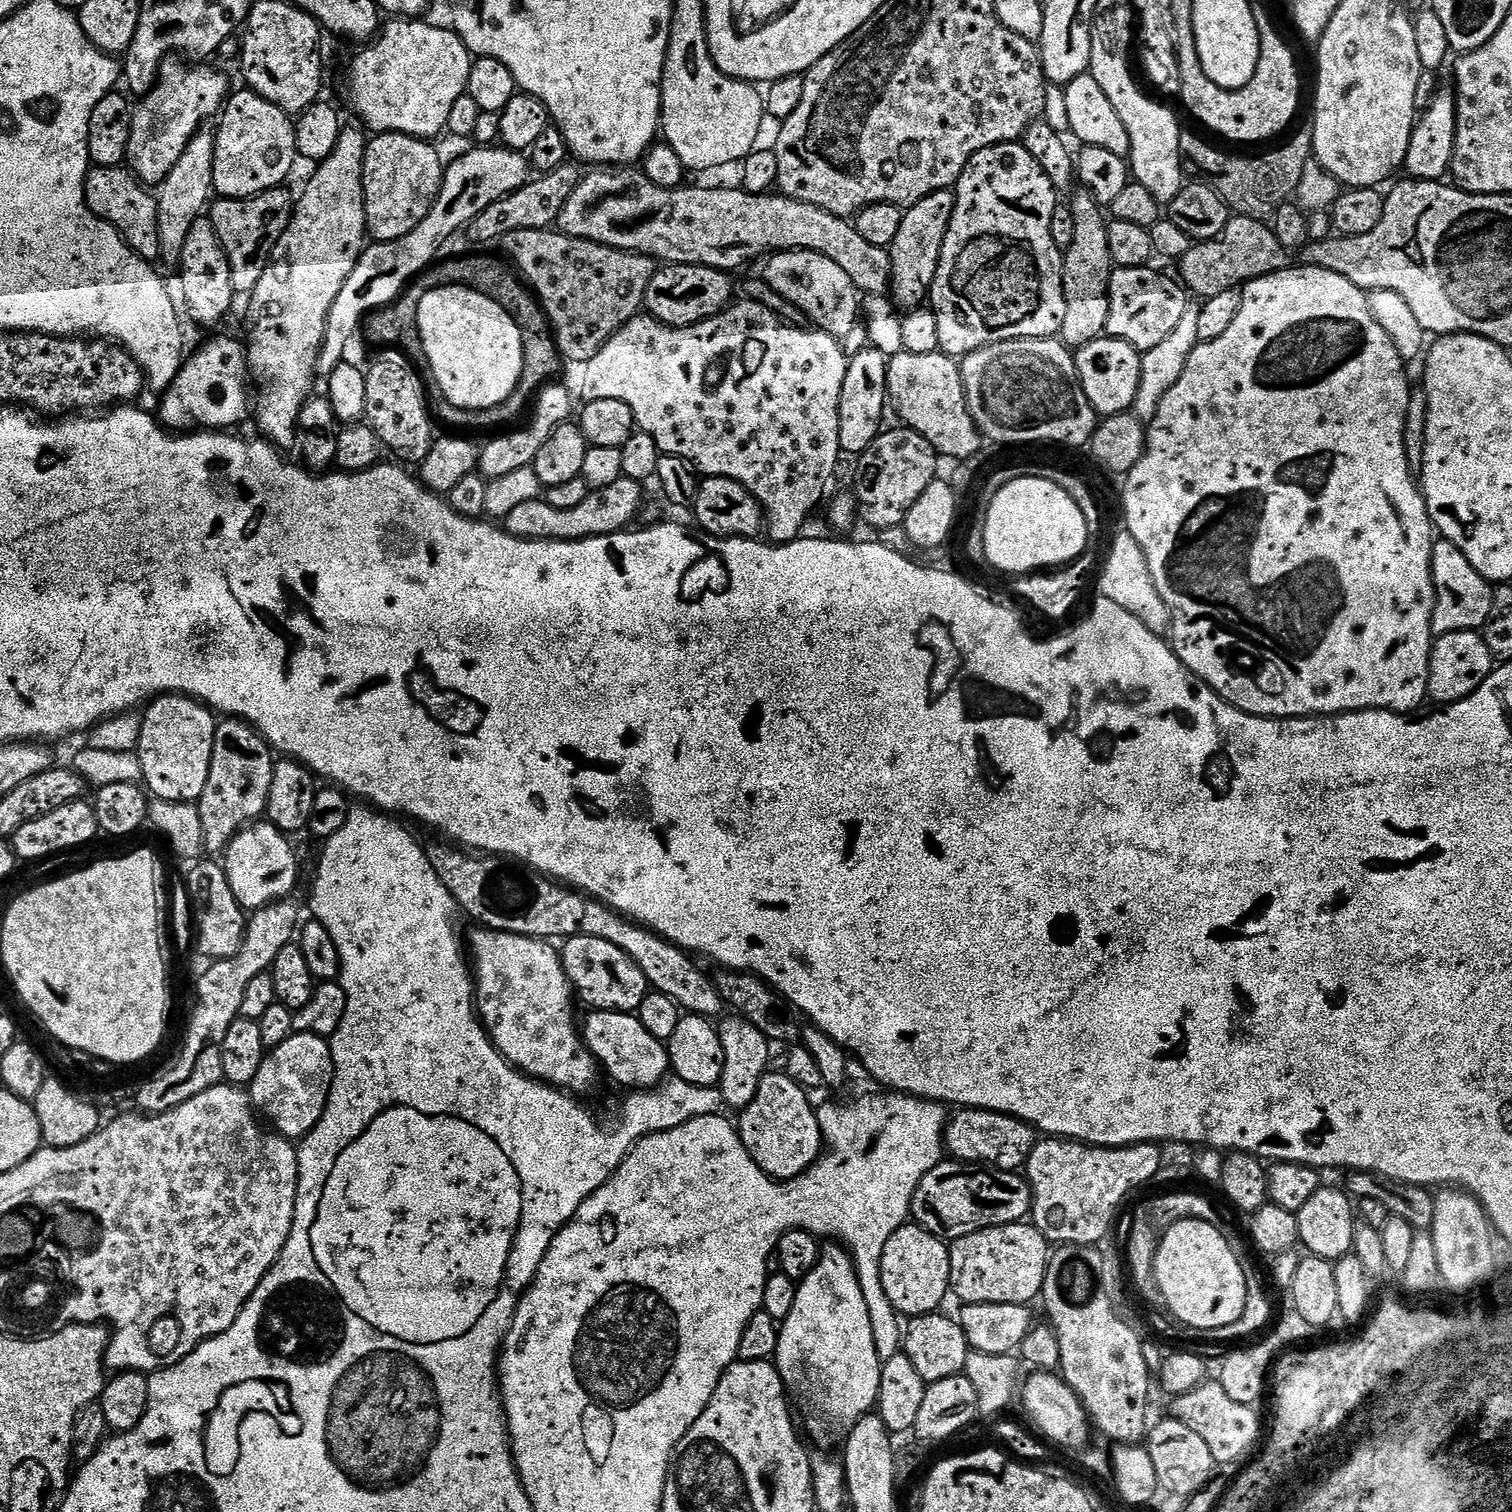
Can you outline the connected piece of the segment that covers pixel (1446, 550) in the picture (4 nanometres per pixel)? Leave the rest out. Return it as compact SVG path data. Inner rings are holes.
M1440 538L1432 546L1432 577L1436 583L1436 605L1432 611L1433 637L1483 629L1492 609L1494 588L1449 540Z

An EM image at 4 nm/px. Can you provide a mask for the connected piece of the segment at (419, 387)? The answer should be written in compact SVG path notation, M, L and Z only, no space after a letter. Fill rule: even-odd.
M400 350L385 353L377 360L375 357L366 369L366 420L378 434L385 449L397 456L397 461L405 460L400 462L419 466L423 464L426 454L430 454L434 439L434 416L430 404L428 408L428 396L424 393L424 384L415 366L404 357L407 355Z

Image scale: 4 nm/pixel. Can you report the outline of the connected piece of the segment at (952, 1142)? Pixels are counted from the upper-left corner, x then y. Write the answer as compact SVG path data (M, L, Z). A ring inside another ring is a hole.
M961 1109L949 1119L944 1132L947 1153L961 1163L979 1164L1014 1172L1023 1169L1038 1143L1037 1131L1016 1116L988 1109Z

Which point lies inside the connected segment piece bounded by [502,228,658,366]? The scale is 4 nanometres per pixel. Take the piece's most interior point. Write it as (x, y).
(589, 290)

